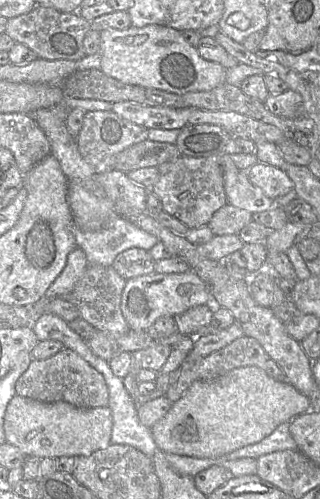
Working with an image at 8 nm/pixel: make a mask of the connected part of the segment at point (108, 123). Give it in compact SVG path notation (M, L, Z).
M87 111L82 127L76 137L78 150L83 159L100 174L114 170L114 163L119 153L128 147L148 139L148 130L134 124L113 111Z

